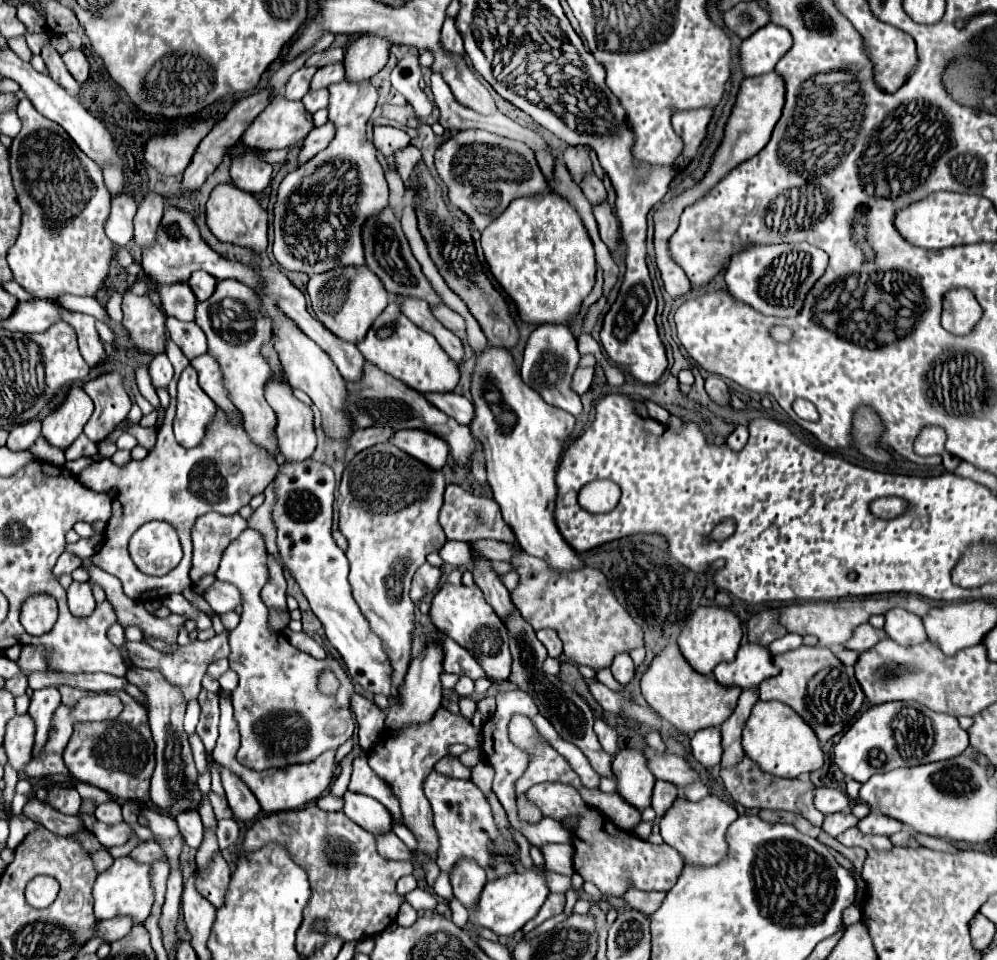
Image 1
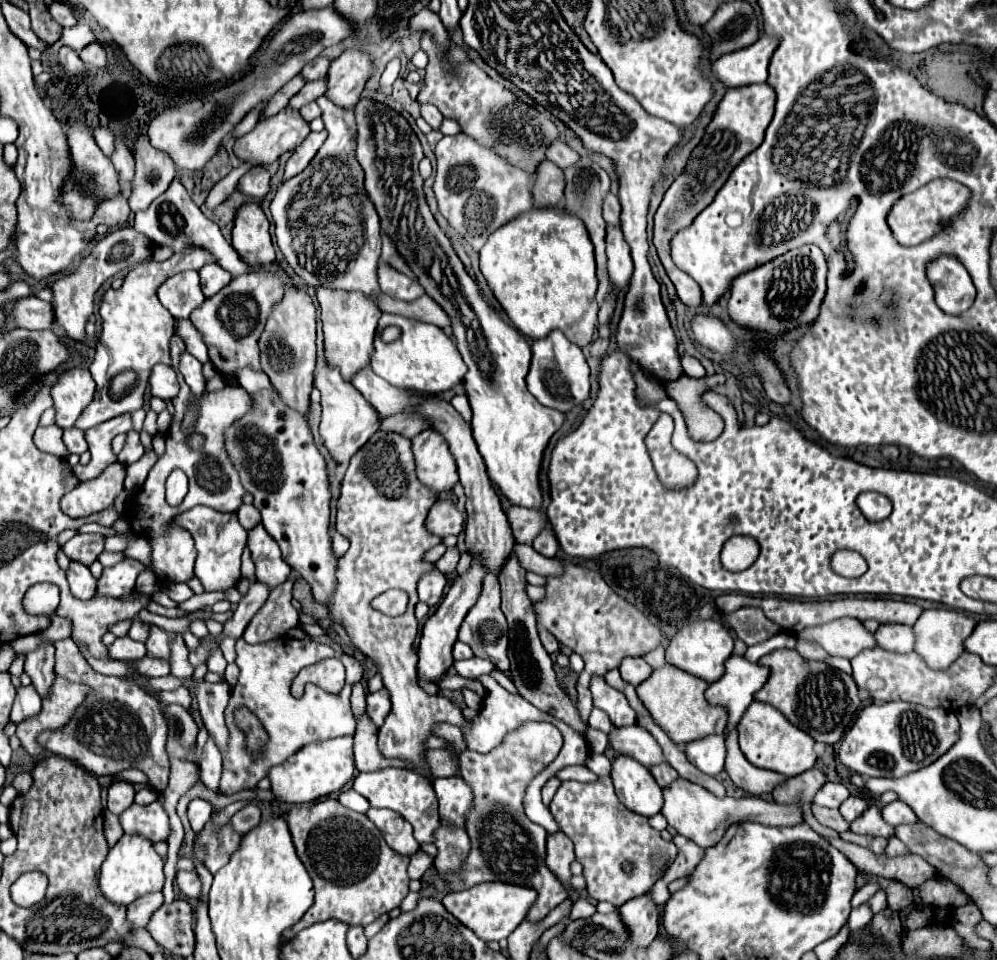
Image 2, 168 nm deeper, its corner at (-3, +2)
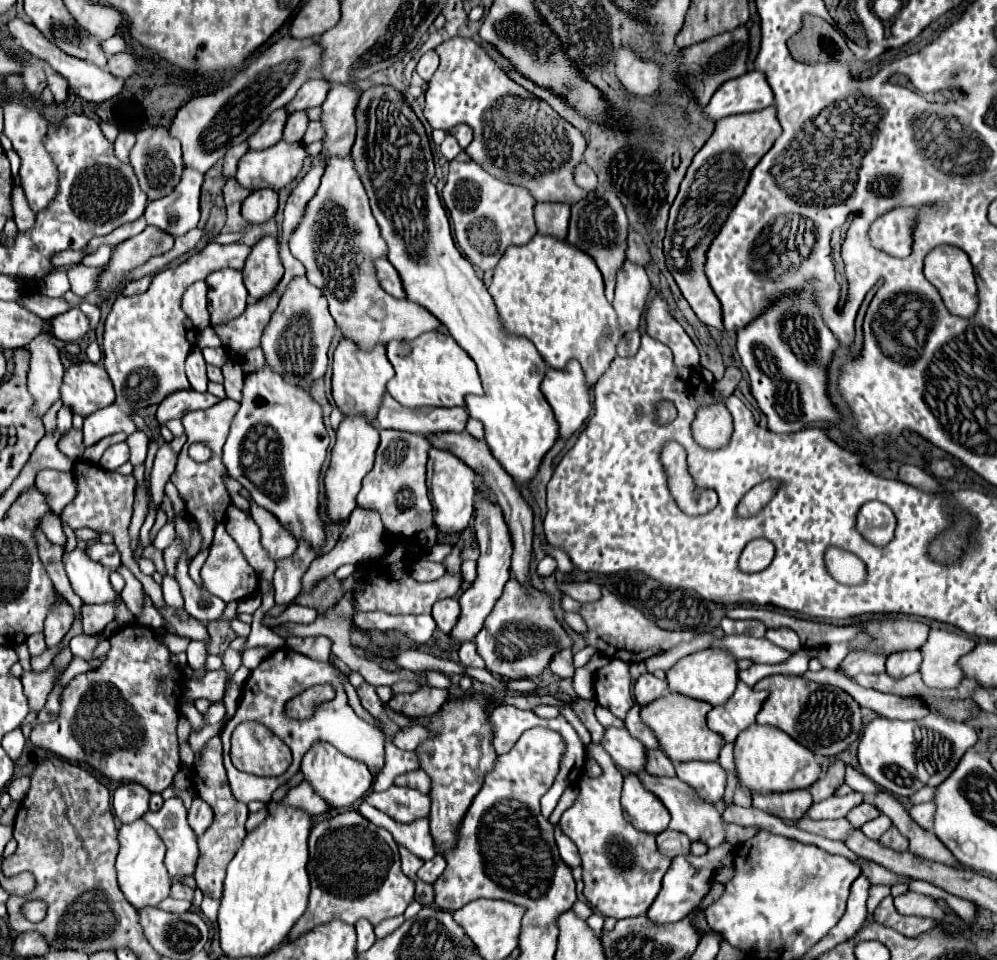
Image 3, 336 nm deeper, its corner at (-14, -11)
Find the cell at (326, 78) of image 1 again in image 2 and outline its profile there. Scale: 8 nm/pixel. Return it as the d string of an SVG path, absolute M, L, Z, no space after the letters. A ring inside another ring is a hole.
M327 77L317 79L317 81L309 81L309 83L305 83L305 87L289 101L289 105L291 105L293 109L301 109L305 103L315 101L317 97L325 95L325 91L327 91Z

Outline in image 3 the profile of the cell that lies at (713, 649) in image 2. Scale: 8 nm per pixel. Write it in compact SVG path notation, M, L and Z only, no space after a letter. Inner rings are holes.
M700 650L696 654L684 656L680 658L668 672L666 672L666 680L668 680L668 688L670 692L676 694L684 694L688 698L694 700L702 700L708 702L712 706L720 706L722 702L726 702L734 690L736 690L736 682L738 682L738 666L736 666L736 658L732 658L728 652L724 650Z

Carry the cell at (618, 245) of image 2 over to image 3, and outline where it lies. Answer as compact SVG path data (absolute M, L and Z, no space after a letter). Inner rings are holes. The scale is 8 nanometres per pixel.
M626 260L616 280L616 298L614 298L614 310L618 314L620 328L624 332L632 332L638 328L642 312L646 308L648 292L650 292L650 280L646 270Z

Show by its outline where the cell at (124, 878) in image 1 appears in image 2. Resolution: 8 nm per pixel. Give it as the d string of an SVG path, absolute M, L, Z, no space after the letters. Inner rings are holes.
M123 835L121 841L113 849L109 849L109 855L103 861L101 877L99 877L99 891L109 903L129 905L137 897L163 889L163 881L165 881L163 863L165 861L155 853L153 843L149 839L137 837L137 835Z

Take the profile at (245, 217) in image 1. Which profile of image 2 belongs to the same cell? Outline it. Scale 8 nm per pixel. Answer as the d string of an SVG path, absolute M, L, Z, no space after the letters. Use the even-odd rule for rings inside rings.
M247 201L237 209L231 235L233 247L241 253L241 257L257 261L257 265L275 261L275 251L269 237L269 221L257 203Z

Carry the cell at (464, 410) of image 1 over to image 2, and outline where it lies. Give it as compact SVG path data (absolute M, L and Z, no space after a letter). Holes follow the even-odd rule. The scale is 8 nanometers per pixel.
M455 395L451 399L451 405L455 407L455 411L469 423L471 421L471 405L469 405L469 399L465 395Z

